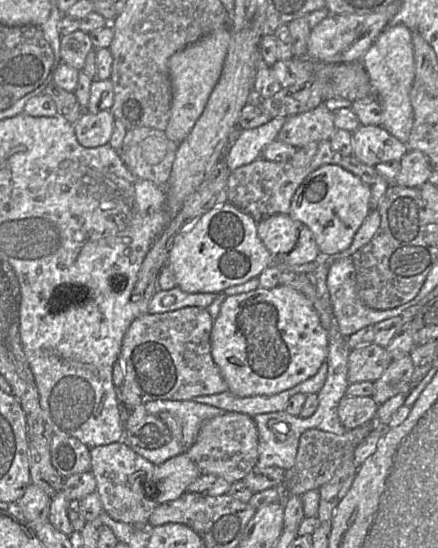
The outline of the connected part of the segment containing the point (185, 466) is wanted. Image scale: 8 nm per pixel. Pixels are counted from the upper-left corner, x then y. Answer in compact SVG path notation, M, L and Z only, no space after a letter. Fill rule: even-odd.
M186 453L155 466L153 482L157 487L156 501L161 504L179 498L200 475L199 469Z

